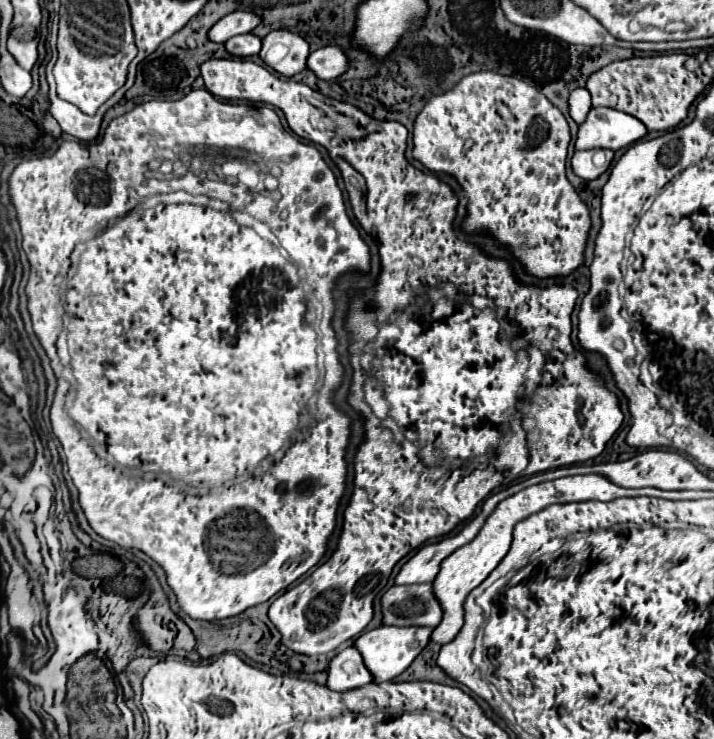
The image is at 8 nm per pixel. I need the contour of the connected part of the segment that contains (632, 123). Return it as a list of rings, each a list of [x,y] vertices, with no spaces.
[[[592,108],[586,122],[580,124],[576,150],[590,148],[610,148],[620,150],[642,140],[648,128],[634,116],[612,110],[612,108]]]

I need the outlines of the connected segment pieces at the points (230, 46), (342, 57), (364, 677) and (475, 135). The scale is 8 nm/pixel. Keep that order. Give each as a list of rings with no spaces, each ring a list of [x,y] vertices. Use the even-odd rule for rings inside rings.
[[[240,34],[240,36],[234,36],[226,42],[226,50],[232,54],[232,56],[238,56],[238,58],[250,58],[254,54],[258,54],[262,48],[262,38],[258,38],[256,34]]]
[[[326,46],[308,56],[308,68],[320,78],[320,80],[334,80],[342,76],[348,70],[348,56],[344,48]]]
[[[354,646],[342,650],[328,666],[330,690],[346,692],[346,690],[354,690],[358,686],[366,686],[370,682],[374,682],[374,678],[368,672],[368,668],[364,666],[362,656]]]
[[[474,72],[466,78],[462,78],[450,92],[434,96],[424,110],[418,114],[416,124],[414,124],[414,158],[420,160],[424,166],[428,166],[434,172],[448,172],[452,176],[456,176],[460,180],[466,178],[466,194],[468,194],[468,218],[466,218],[466,232],[478,232],[478,230],[488,230],[490,234],[494,234],[494,238],[510,248],[510,258],[518,260],[524,264],[526,272],[538,278],[548,278],[548,276],[566,276],[572,270],[576,270],[582,262],[582,252],[586,246],[586,238],[588,238],[588,230],[590,230],[590,214],[586,204],[580,200],[580,196],[576,194],[574,186],[568,182],[566,178],[566,152],[568,152],[568,144],[570,144],[572,136],[570,136],[570,128],[568,122],[564,118],[564,114],[552,104],[548,102],[548,98],[544,94],[540,94],[534,86],[514,78],[514,76],[502,76],[496,72]],[[496,102],[504,102],[510,112],[516,116],[516,122],[506,122],[504,118],[500,118],[500,114],[496,112]]]

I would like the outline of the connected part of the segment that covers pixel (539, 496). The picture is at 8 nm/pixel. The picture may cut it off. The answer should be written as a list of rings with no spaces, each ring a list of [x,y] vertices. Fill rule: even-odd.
[[[588,474],[588,476],[568,476],[568,478],[560,478],[560,480],[552,480],[552,482],[542,482],[536,486],[530,486],[506,500],[502,500],[496,510],[488,516],[488,520],[484,522],[482,530],[478,532],[478,536],[468,542],[466,546],[460,546],[456,552],[452,552],[440,566],[440,572],[434,580],[434,594],[438,594],[438,600],[442,604],[444,616],[442,622],[434,628],[432,638],[438,644],[448,644],[450,640],[456,638],[456,634],[462,630],[464,624],[464,600],[466,596],[478,586],[482,584],[488,574],[500,564],[500,560],[506,556],[510,542],[512,542],[512,528],[528,518],[530,514],[540,512],[542,508],[550,506],[550,504],[562,504],[562,502],[584,502],[584,500],[600,500],[600,502],[608,502],[614,498],[622,498],[622,496],[656,496],[656,498],[670,498],[670,500],[690,500],[690,498],[698,498],[698,492],[666,492],[666,490],[658,490],[658,488],[622,488],[612,484],[610,480],[606,480],[604,476],[598,474]]]

